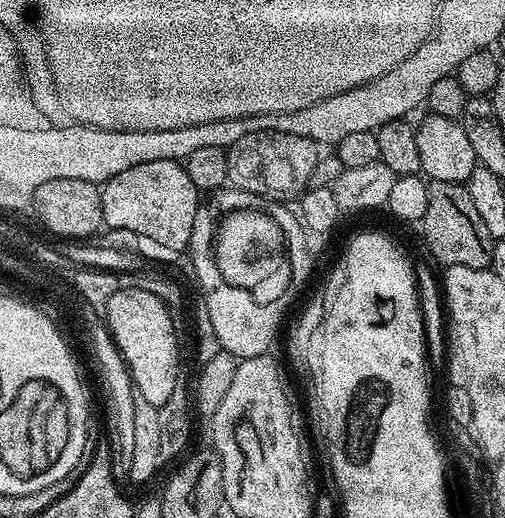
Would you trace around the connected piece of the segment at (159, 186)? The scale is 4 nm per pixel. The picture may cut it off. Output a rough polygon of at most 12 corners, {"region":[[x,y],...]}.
{"region":[[180,162],[103,183],[105,227],[188,250],[202,198]]}

